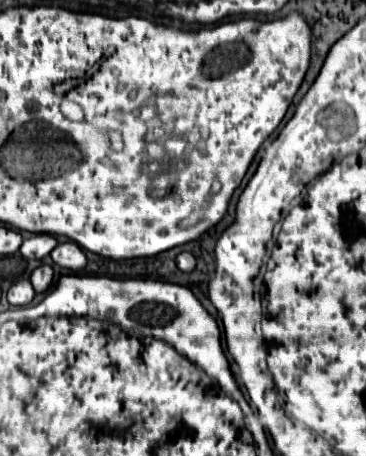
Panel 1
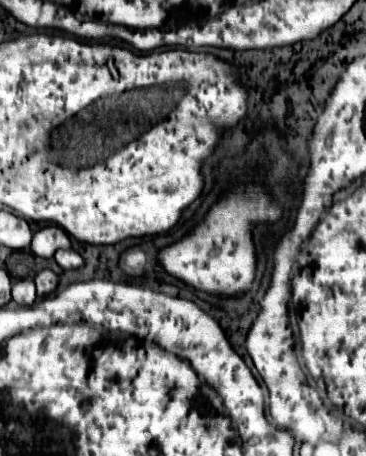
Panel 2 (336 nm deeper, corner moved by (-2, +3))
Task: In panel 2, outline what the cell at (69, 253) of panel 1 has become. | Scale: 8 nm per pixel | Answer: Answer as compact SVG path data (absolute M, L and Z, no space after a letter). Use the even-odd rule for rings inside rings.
M68 248L68 250L58 250L58 252L54 254L54 258L56 258L56 262L58 262L64 270L80 268L80 266L84 264L84 258L82 258L76 250L72 250L72 248Z

